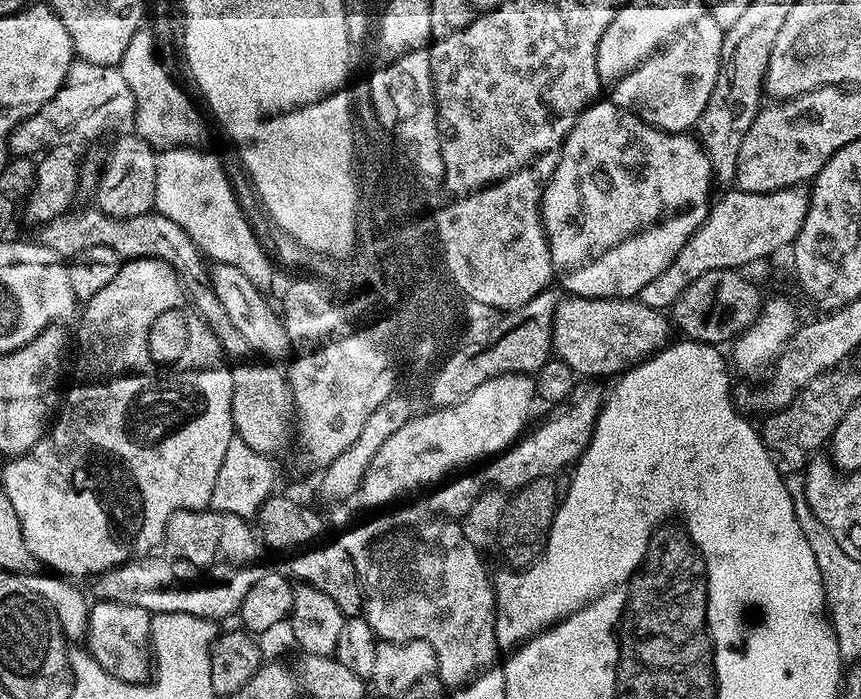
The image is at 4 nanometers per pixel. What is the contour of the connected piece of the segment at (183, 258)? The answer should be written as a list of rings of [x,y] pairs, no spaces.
[[[99,210],[80,212],[77,216],[65,215],[59,220],[51,220],[39,229],[40,247],[48,249],[57,257],[75,258],[86,250],[94,250],[94,246],[106,246],[106,250],[114,250],[124,260],[141,260],[154,258],[166,262],[180,276],[180,283],[188,294],[188,302],[197,314],[208,323],[208,329],[218,338],[220,347],[229,357],[249,355],[250,349],[246,338],[230,322],[222,302],[218,302],[218,294],[214,294],[209,269],[205,257],[196,243],[178,226],[178,222],[170,222],[170,218],[155,210],[146,214],[138,214],[134,218],[114,218]]]

